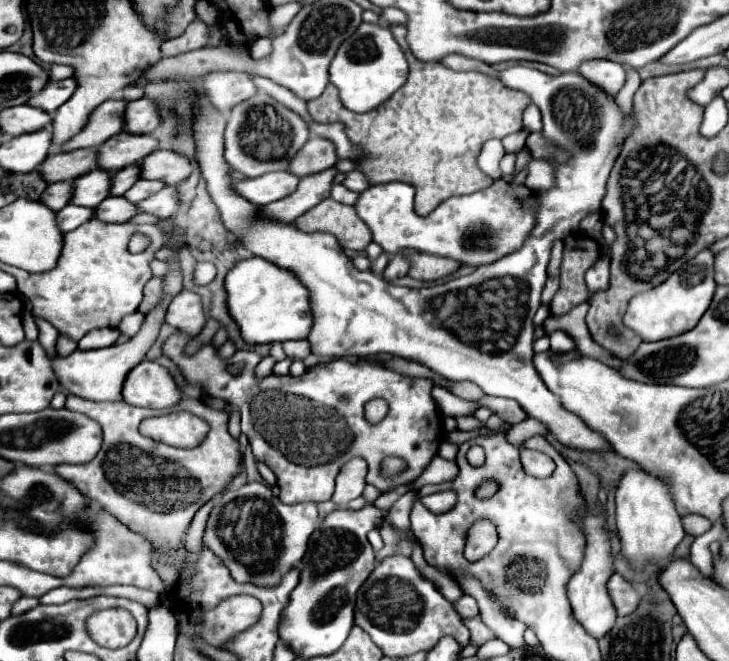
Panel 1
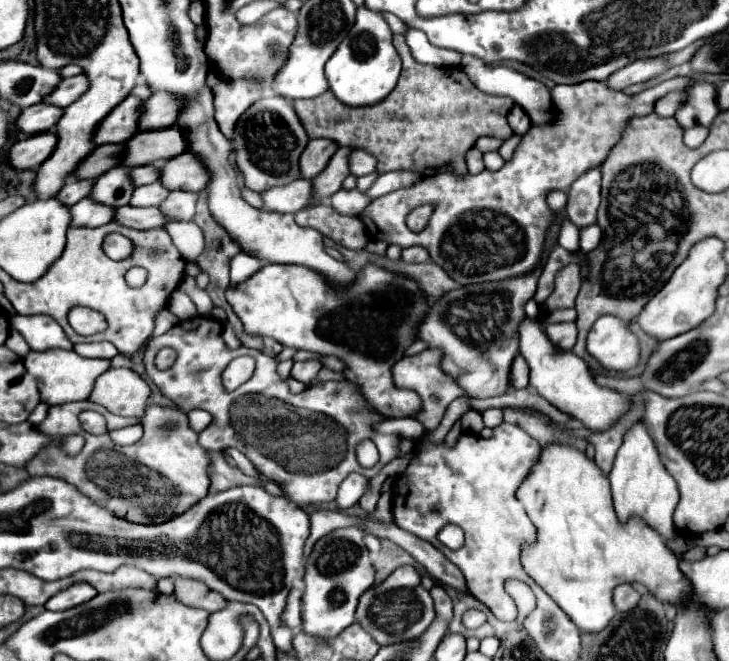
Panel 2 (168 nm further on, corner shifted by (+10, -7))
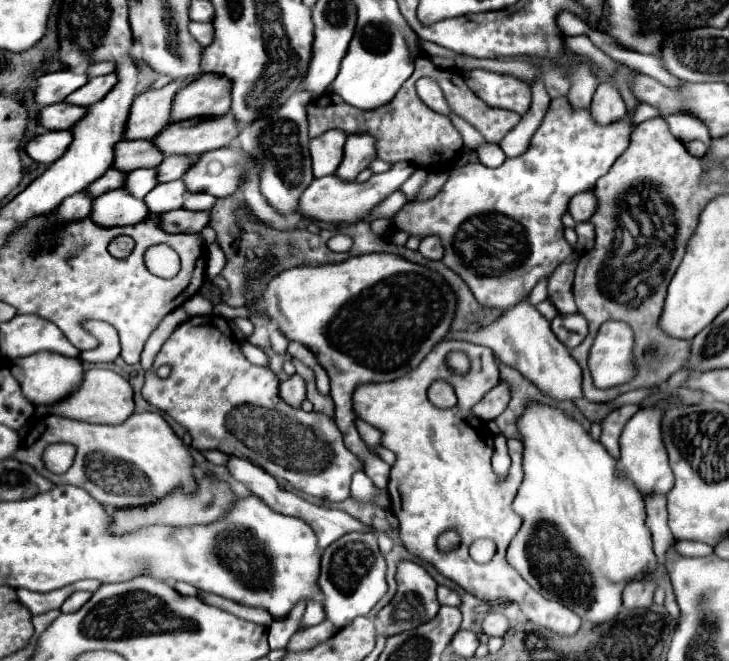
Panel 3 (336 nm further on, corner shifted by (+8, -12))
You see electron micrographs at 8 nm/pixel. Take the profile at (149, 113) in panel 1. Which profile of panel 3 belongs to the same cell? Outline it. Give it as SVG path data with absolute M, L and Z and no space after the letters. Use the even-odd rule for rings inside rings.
M203 74L199 80L181 88L173 100L173 122L187 118L207 118L207 116L223 116L231 108L231 82L223 76Z

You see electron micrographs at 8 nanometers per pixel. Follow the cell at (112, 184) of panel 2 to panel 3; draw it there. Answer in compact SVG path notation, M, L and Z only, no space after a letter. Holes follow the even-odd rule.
M155 168L133 170L127 174L127 180L125 180L125 188L137 198L145 198L157 184L159 184L159 180L157 180Z

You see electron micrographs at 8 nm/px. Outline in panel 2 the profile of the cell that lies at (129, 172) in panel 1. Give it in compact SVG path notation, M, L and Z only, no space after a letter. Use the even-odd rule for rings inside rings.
M145 165L145 167L133 167L129 171L129 177L133 179L133 187L139 187L139 185L149 185L149 183L157 181L159 173L157 173L155 167Z

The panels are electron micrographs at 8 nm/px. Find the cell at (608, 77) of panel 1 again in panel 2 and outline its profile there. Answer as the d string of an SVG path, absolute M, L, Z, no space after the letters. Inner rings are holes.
M677 77L671 81L663 81L651 89L631 95L631 97L627 97L623 91L609 89L603 81L555 85L551 89L551 97L557 107L557 119L543 127L531 125L531 129L521 137L511 161L507 161L499 171L493 173L493 171L485 169L479 175L467 175L463 179L457 179L451 173L437 173L437 175L425 177L419 183L413 183L413 187L403 187L403 189L391 191L389 195L373 199L369 203L369 207L365 207L365 211L359 215L359 219L367 227L371 239L375 239L375 241L385 241L387 245L399 245L403 249L413 247L413 245L425 247L431 255L431 261L435 265L441 265L449 273L449 277L455 279L459 285L499 281L499 279L529 273L539 265L543 241L545 241L545 229L549 227L549 221L553 219L553 213L545 203L545 195L553 189L569 191L571 183L583 171L587 171L593 165L603 163L609 149L619 141L625 123L633 115L649 115L659 97L667 95L669 91L687 91L689 85L693 85L695 81L697 79L691 79L691 77ZM419 203L435 203L435 211L433 211L427 227L419 233L413 233L405 225L405 215L411 209L415 209Z

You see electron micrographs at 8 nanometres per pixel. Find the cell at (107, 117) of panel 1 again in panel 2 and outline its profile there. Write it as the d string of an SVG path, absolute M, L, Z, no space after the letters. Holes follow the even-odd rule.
M129 95L123 103L119 103L95 129L93 143L109 145L109 143L125 143L135 131L139 131L139 115L143 111L143 101L135 95Z

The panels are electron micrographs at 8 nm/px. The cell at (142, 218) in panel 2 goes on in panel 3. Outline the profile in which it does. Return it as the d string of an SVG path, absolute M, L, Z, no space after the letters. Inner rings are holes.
M173 210L163 214L161 226L165 232L201 232L207 226L207 212L191 212L191 210Z

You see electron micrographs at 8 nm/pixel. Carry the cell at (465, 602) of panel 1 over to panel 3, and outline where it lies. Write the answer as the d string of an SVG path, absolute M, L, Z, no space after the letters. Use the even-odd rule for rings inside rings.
M489 612L483 622L483 632L489 636L503 636L509 630L509 618L501 612Z

